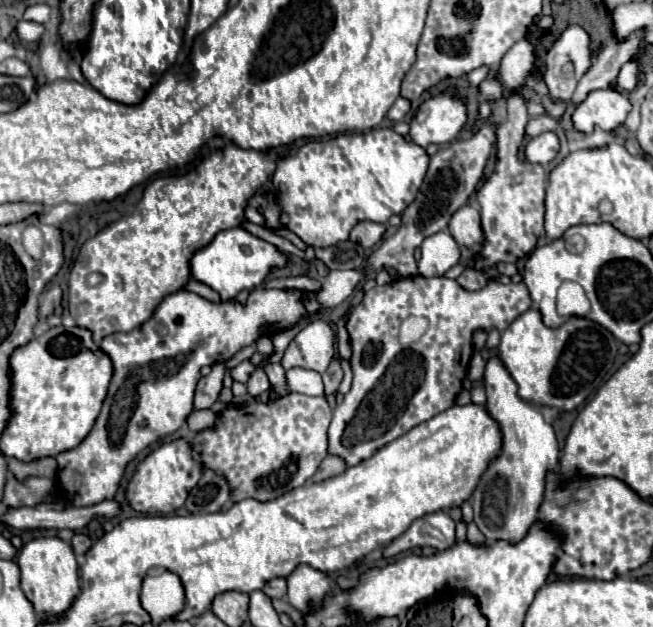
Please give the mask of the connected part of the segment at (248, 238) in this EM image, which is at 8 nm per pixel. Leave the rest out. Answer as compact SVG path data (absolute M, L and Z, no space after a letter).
M231 228L219 232L209 246L195 252L195 256L191 258L191 276L193 280L199 280L217 290L221 294L221 300L225 302L235 298L245 288L253 290L261 286L273 268L283 266L287 266L287 256L273 244L253 236L243 228Z

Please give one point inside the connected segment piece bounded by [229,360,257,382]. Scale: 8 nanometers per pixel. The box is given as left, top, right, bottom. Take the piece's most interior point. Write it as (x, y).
(240, 373)

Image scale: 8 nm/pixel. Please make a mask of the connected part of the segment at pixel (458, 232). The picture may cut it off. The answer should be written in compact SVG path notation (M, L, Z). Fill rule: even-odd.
M465 204L461 210L453 214L449 222L449 232L455 238L455 242L461 246L467 246L467 248L481 246L485 240L485 234L481 230L479 210Z

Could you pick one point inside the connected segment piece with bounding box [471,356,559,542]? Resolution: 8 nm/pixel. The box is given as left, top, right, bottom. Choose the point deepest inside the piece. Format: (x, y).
(530, 450)

